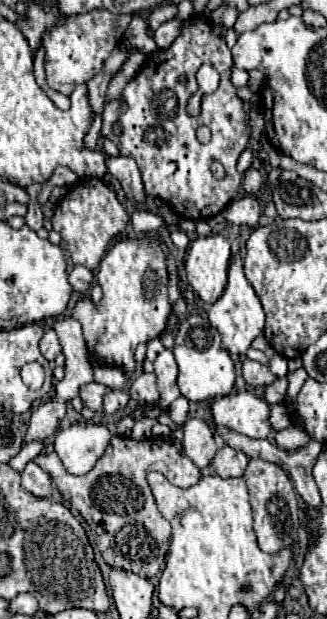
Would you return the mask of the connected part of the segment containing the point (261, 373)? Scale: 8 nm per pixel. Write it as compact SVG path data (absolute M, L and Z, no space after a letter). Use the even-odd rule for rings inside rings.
M245 359L245 363L243 363L243 377L245 377L245 381L251 387L267 387L267 385L271 385L277 379L269 371L267 365L257 363L257 361L251 361L251 359Z

